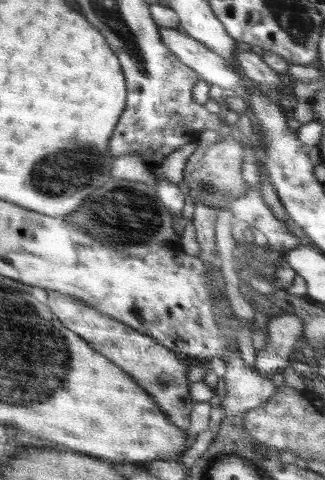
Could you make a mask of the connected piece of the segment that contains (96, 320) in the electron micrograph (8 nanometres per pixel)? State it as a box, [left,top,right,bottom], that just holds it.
[46,290,195,430]

